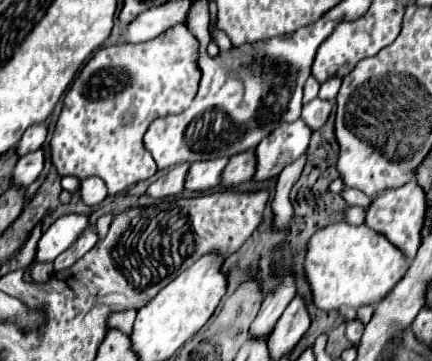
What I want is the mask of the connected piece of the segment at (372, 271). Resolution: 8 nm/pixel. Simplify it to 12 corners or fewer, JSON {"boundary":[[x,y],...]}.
{"boundary":[[329,224],[305,258],[325,312],[383,300],[411,262],[365,224]]}

